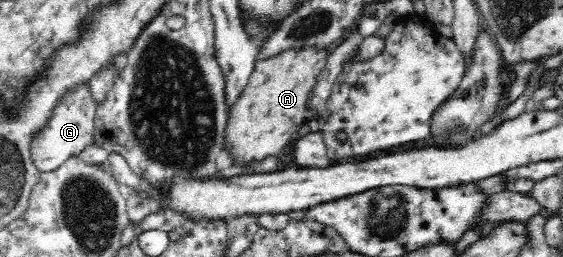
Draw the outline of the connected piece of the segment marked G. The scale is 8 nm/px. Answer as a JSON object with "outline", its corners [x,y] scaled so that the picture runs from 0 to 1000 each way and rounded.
{"outline":[[[155,323],[137,339],[128,366],[119,366],[101,401],[92,467],[78,506],[57,545],[57,626],[76,669],[92,669],[110,646],[126,611],[137,611],[156,564],[167,553],[167,451],[174,412],[165,401]]]}

